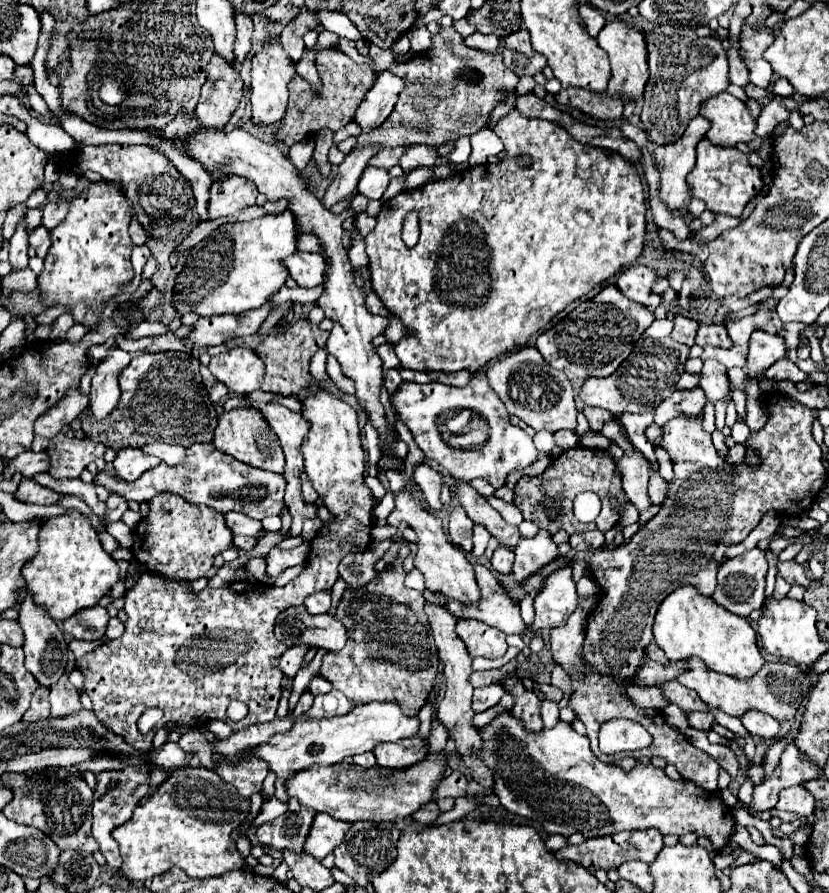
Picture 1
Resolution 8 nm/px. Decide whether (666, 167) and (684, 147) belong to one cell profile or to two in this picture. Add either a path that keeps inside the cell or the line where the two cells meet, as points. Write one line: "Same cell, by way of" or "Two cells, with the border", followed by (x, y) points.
Same cell, by way of (672, 155)

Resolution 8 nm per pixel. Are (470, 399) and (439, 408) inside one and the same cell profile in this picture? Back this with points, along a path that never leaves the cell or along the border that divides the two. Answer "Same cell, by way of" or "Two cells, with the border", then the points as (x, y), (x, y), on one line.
Same cell, by way of (452, 402)

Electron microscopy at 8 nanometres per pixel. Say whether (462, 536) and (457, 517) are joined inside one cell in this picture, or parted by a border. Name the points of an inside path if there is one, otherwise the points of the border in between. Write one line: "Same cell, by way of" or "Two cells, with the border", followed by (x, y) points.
Same cell, by way of (465, 527)

